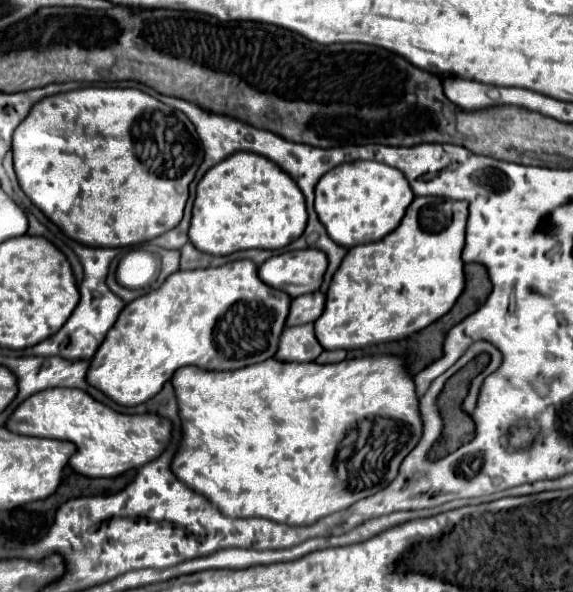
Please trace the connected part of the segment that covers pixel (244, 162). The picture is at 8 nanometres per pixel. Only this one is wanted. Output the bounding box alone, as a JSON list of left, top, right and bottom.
[189,151,305,255]

